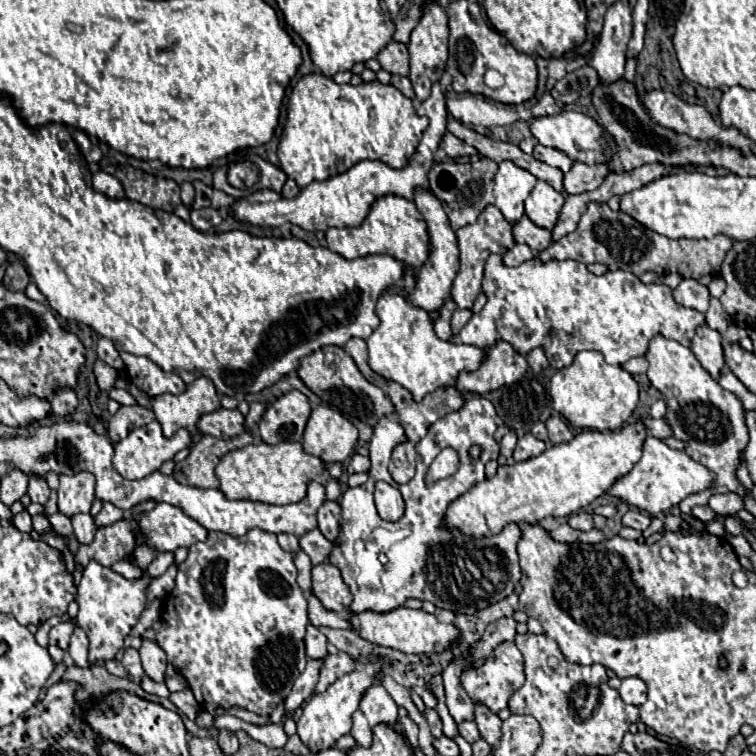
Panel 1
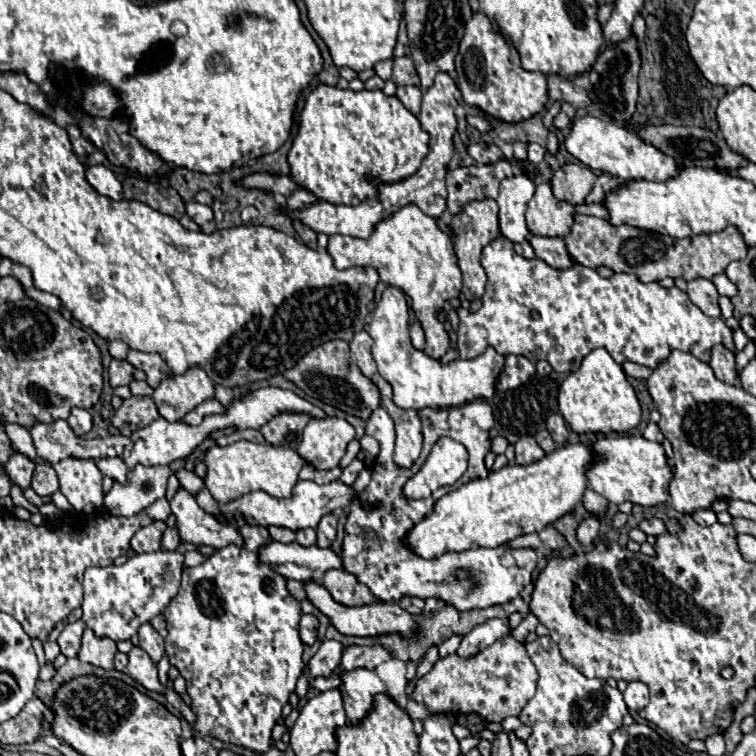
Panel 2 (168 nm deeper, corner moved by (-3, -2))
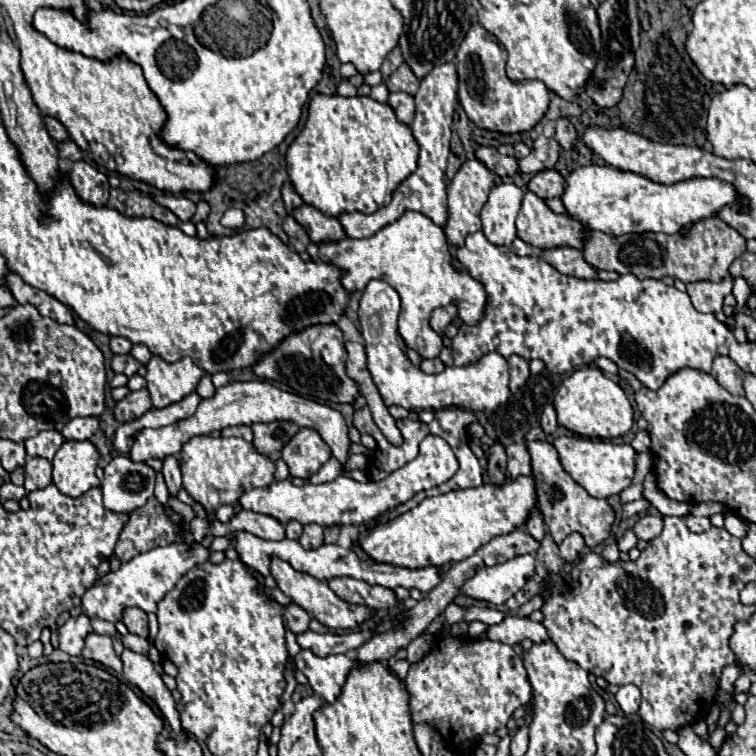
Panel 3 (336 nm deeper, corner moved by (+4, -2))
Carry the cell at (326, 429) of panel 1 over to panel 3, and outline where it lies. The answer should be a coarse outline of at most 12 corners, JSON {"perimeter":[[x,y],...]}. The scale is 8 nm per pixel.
{"perimeter":[[302,427],[282,449],[290,475],[308,479],[330,457],[320,433]]}

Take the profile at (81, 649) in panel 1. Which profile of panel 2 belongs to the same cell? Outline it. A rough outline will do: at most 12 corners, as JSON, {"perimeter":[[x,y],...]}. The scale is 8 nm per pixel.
{"perimeter":[[85,629],[79,659],[113,669],[117,645]]}

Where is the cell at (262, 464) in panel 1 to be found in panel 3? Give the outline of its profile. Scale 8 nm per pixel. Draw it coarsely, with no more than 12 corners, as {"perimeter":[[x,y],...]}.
{"perimeter":[[238,437],[182,447],[184,489],[208,511],[274,483],[276,463]]}

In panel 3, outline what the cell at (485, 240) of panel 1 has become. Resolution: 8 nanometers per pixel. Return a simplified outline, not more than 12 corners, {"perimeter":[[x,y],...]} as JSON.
{"perimeter":[[468,159],[448,185],[444,235],[452,247],[480,231],[496,175]]}

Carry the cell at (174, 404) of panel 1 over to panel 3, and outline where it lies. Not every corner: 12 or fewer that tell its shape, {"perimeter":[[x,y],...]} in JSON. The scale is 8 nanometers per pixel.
{"perimeter":[[190,357],[146,369],[156,409],[194,393],[204,375]]}

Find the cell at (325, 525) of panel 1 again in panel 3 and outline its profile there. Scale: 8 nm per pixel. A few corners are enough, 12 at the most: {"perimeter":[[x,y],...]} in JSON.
{"perimeter":[[304,525],[298,539],[304,549],[316,549],[324,543],[320,525]]}

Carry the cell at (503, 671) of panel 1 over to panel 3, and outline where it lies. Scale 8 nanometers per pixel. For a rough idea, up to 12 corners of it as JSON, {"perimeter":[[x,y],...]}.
{"perimeter":[[436,639],[404,681],[414,723],[450,751],[532,697],[518,653]]}

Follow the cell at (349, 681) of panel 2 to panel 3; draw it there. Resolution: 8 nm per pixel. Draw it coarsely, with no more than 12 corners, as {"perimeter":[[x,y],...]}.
{"perimeter":[[302,649],[296,665],[314,693],[334,703],[348,673],[356,667],[348,655],[322,659]]}

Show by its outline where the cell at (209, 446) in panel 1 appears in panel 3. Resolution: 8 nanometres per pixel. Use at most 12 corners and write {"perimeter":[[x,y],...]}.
{"perimeter":[[246,425],[226,427],[222,437],[242,437],[252,441],[252,429]]}

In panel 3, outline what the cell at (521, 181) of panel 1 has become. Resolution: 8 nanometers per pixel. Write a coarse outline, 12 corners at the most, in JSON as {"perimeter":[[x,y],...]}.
{"perimeter":[[496,185],[480,213],[482,231],[494,245],[516,239],[516,215],[524,191]]}

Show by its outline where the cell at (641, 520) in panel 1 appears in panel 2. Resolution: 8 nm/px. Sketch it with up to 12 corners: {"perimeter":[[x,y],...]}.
{"perimeter":[[657,517],[641,521],[639,529],[647,535],[663,535],[665,523]]}

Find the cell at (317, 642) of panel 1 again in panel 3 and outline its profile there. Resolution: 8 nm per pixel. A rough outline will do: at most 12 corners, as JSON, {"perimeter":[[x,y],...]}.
{"perimeter":[[298,605],[284,609],[286,627],[300,635],[312,617]]}

